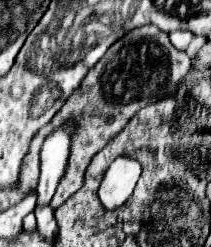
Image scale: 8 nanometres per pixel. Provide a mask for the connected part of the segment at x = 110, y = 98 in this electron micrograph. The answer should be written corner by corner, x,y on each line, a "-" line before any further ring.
141,26
119,38
107,52
105,56
87,72
83,78
83,84
79,90
75,90
63,108
53,116
49,124
45,124
35,138
31,140
31,148
25,156
20,176
19,186
21,190
34,190
37,186
37,176
39,176
39,148
45,140
45,136
59,128
59,124
67,122
69,118
77,118
77,132
75,132
75,162
69,162
65,178
61,180
59,188
49,203
55,210
68,198
71,198
81,186
83,186
83,176
85,170
91,162
91,158
115,136
119,134
125,124
129,122
131,116
137,114
141,106
147,106
151,102
157,102
159,98
171,96
177,90
177,84
185,78
185,74
191,70
191,60
185,52
177,50
165,32
161,32
155,26

